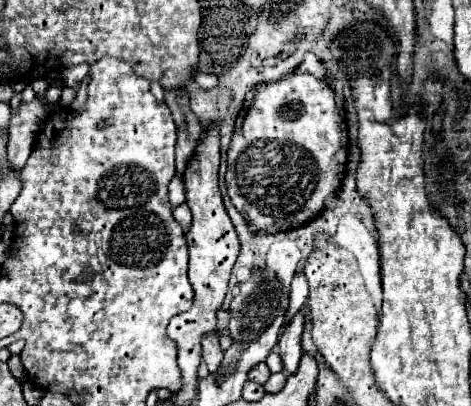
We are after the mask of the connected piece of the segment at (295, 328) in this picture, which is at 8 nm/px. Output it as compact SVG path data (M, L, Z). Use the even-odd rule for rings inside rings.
M300 310L286 326L284 334L278 340L278 352L284 364L286 374L294 374L298 368L298 362L302 358L302 348L300 348L300 334L304 330L304 310Z

